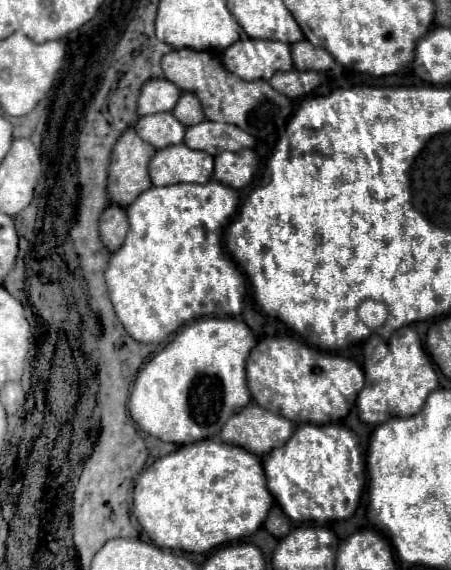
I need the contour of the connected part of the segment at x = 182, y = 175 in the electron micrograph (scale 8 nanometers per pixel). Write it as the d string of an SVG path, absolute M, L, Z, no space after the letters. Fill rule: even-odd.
M185 144L161 148L149 164L149 174L153 186L179 182L205 184L213 178L213 156L207 152L197 152Z

